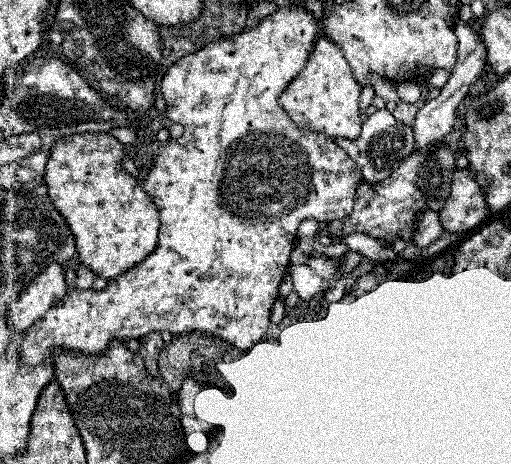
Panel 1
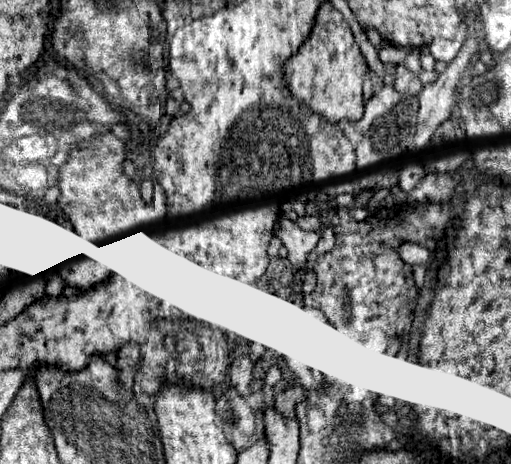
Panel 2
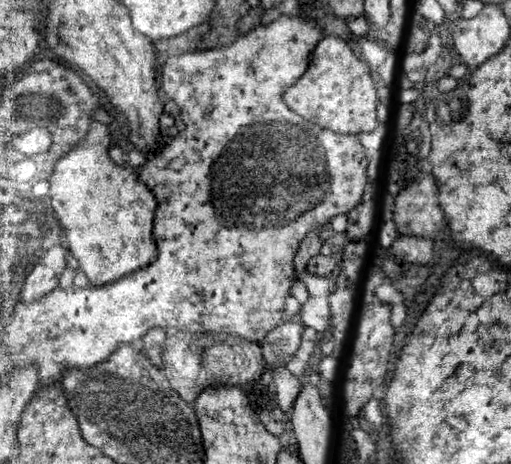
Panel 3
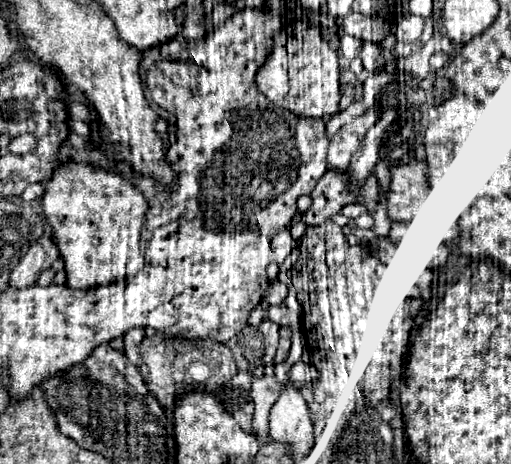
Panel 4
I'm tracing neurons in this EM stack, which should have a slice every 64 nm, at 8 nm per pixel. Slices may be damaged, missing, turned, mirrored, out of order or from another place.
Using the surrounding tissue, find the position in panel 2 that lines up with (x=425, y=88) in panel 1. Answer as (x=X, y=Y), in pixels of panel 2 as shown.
(x=429, y=65)

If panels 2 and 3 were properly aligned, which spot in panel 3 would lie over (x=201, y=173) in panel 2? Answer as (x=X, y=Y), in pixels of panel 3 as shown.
(x=200, y=180)

